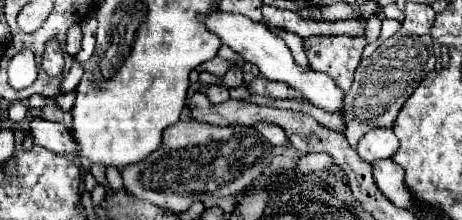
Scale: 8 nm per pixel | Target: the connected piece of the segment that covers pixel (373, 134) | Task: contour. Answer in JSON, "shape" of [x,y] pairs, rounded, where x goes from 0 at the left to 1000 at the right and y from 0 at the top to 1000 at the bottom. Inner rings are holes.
{"shape":[[[816,582],[816,591],[803,591],[794,600],[794,618],[786,618],[773,655],[773,700],[786,736],[794,745],[807,745],[816,727],[838,727],[846,718],[864,673],[864,636],[855,627],[851,591],[829,591],[829,582]]]}

